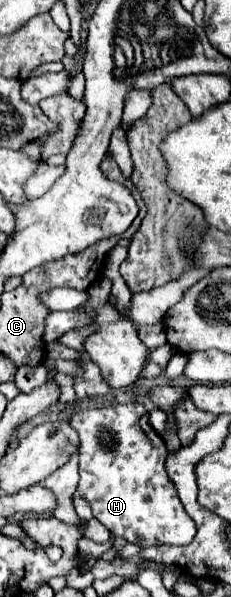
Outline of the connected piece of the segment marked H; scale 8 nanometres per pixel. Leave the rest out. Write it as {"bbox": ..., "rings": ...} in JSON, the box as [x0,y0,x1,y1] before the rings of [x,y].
{"bbox":[71,403,195,547],"rings":[[[139,403],[91,408],[86,411],[77,412],[71,417],[71,425],[77,429],[79,439],[81,439],[81,445],[79,445],[79,475],[81,475],[81,479],[79,479],[79,483],[77,483],[77,489],[75,489],[75,493],[73,493],[73,499],[85,499],[85,501],[91,505],[95,519],[97,519],[99,523],[103,523],[103,525],[111,531],[113,537],[121,537],[121,539],[125,539],[127,543],[133,543],[133,545],[137,545],[137,547],[165,545],[165,543],[167,543],[167,545],[187,545],[187,543],[191,543],[191,539],[195,537],[195,523],[193,523],[193,519],[185,513],[185,509],[183,509],[183,505],[181,505],[181,501],[179,501],[179,497],[177,497],[177,491],[175,491],[171,479],[167,477],[167,471],[165,471],[165,457],[167,457],[165,441],[161,439],[159,433],[155,433],[155,431],[149,427],[147,419],[149,419],[149,411],[147,411],[143,405],[139,405]]]}

